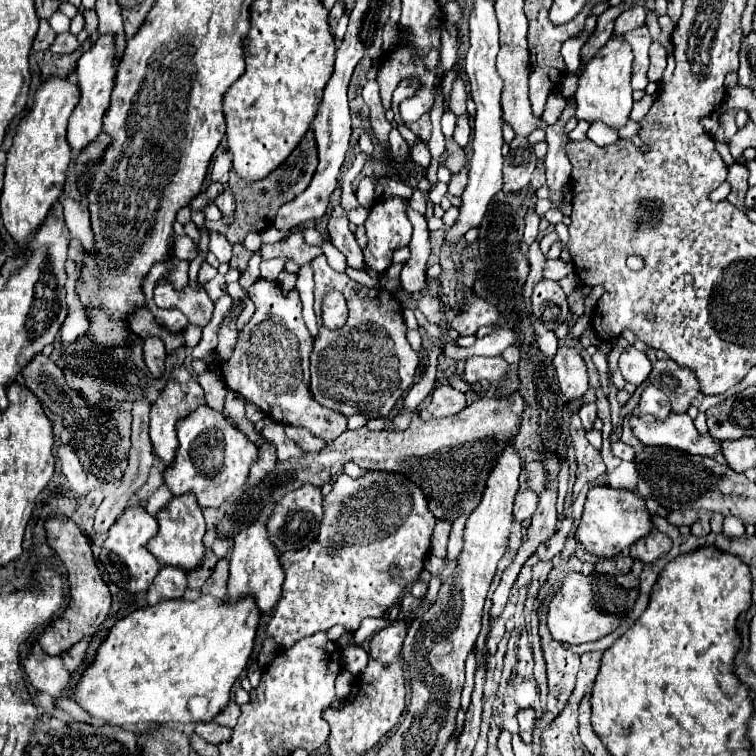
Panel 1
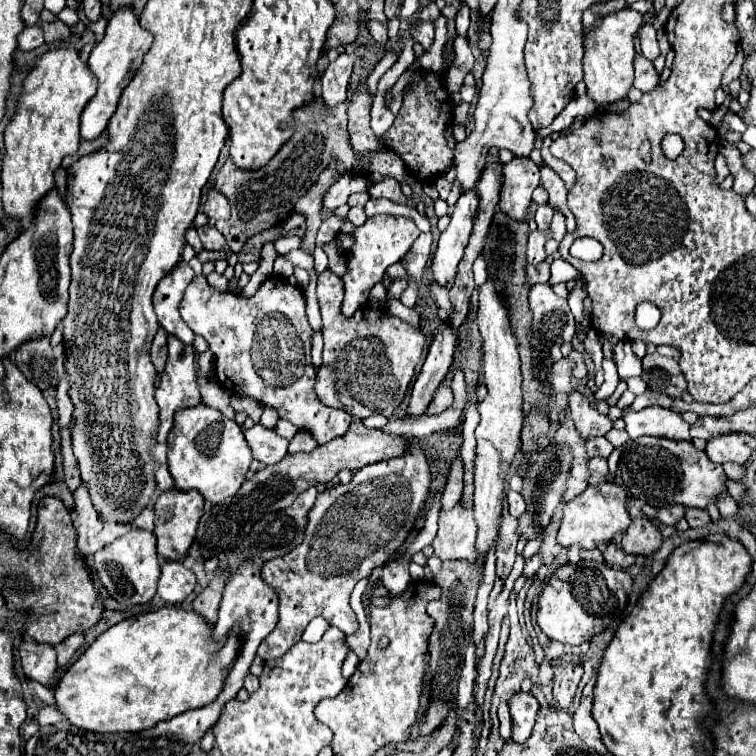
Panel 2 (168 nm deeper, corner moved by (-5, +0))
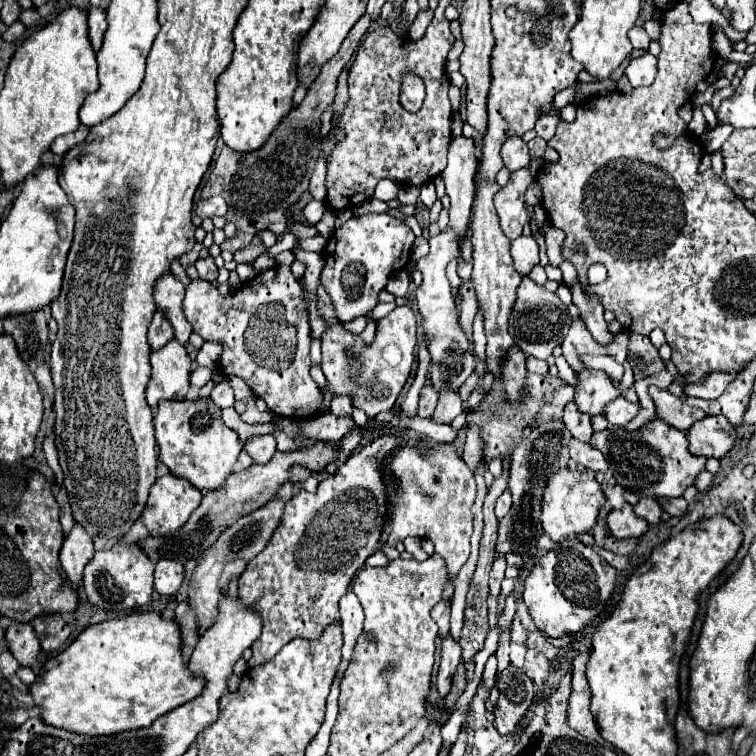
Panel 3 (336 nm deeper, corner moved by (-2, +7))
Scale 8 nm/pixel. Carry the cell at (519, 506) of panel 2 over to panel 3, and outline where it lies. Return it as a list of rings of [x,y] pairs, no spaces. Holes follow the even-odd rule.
[[[509,489],[497,499],[497,503],[495,503],[495,515],[497,515],[497,519],[501,519],[501,517],[505,517],[507,513],[509,513],[509,509],[511,509],[511,493],[509,493]]]

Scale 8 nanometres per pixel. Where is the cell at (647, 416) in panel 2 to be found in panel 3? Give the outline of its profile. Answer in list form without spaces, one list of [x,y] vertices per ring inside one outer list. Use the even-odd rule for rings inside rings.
[[[621,395],[617,399],[613,399],[613,401],[609,401],[609,405],[603,407],[603,415],[607,417],[609,425],[619,425],[619,427],[627,425],[637,413],[639,413],[639,405],[629,403]]]

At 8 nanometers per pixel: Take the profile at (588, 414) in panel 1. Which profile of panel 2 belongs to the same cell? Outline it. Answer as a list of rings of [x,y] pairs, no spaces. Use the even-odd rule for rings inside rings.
[[[596,436],[596,438],[588,438],[586,442],[586,448],[588,448],[588,456],[594,458],[594,456],[604,456],[608,458],[614,450],[614,446],[604,438],[604,436]]]

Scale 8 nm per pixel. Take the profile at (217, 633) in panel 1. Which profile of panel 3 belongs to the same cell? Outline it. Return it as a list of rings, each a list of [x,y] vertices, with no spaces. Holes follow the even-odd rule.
[[[135,611],[125,617],[89,625],[67,649],[45,661],[45,673],[29,687],[35,705],[41,709],[45,725],[53,725],[87,737],[115,735],[149,727],[157,717],[195,699],[203,681],[193,677],[181,659],[181,633],[173,619],[163,619],[155,611]]]

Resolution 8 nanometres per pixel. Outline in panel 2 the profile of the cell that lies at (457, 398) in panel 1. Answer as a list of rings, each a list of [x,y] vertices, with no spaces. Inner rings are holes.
[[[440,386],[432,398],[432,404],[428,404],[428,414],[440,414],[448,410],[454,402],[454,394],[448,386]]]

